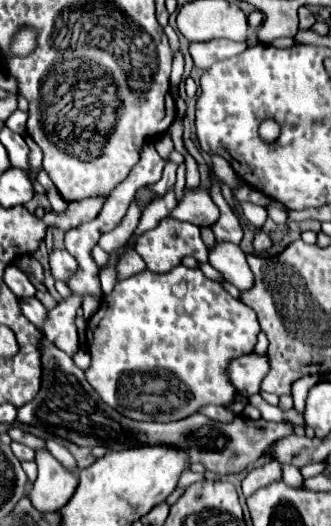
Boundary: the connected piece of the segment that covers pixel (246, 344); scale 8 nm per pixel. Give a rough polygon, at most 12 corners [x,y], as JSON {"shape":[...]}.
{"shape":[[200,269],[142,271],[88,321],[86,377],[138,421],[238,391],[256,313]]}

